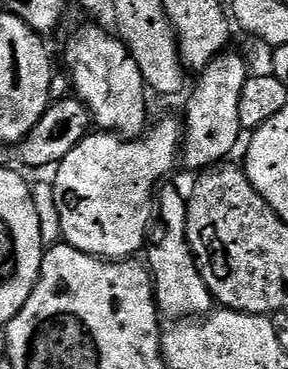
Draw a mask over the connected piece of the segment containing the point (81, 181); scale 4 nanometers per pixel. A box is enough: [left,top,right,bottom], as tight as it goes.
[53,119,184,260]

